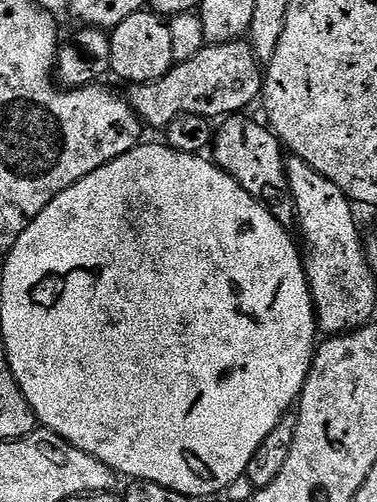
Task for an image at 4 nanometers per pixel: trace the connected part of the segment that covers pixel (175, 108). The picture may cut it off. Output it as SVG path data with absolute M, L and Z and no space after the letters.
M247 39L228 40L225 44L208 44L194 58L181 60L173 63L170 69L161 80L151 80L145 84L133 84L127 93L126 99L132 105L137 116L145 125L148 124L157 130L167 128L169 122L182 114L198 114L209 118L223 118L233 114L240 114L245 111L247 104L257 103L262 92L262 68L252 51L251 44Z

